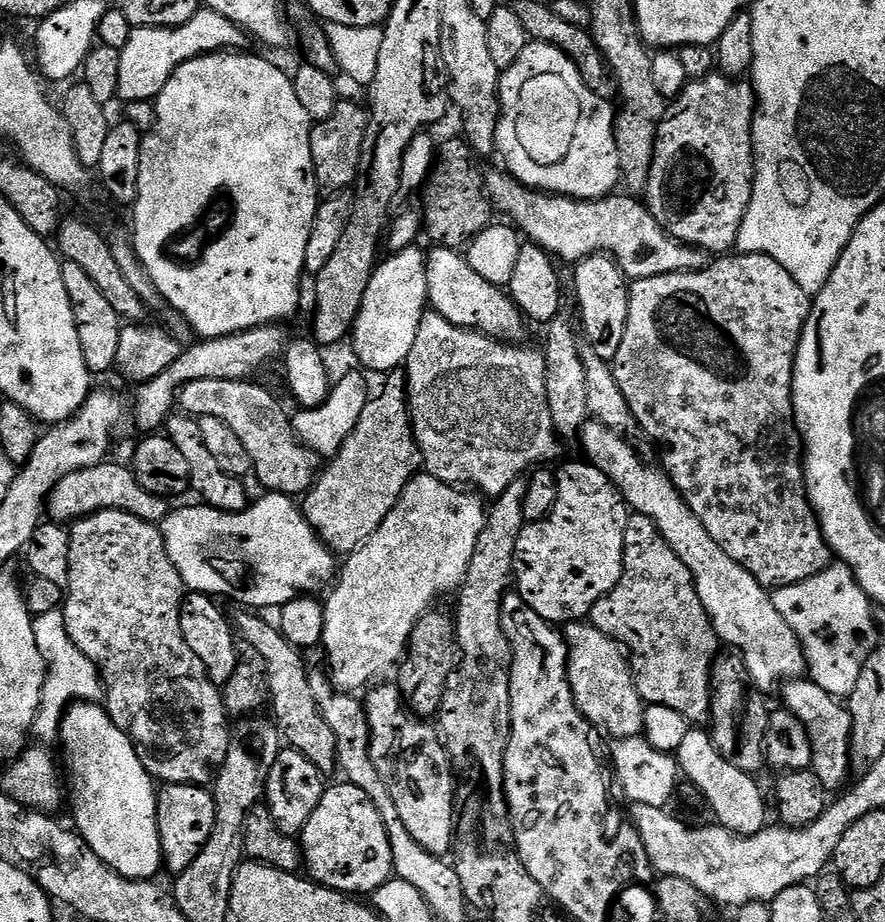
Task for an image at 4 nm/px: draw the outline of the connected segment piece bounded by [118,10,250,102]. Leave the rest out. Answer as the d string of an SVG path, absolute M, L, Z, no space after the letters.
M207 10L197 12L192 21L177 28L133 28L126 46L120 49L119 99L124 102L155 101L180 64L225 50L244 50L247 44L250 44L247 32L230 22L230 18L222 18L222 14Z

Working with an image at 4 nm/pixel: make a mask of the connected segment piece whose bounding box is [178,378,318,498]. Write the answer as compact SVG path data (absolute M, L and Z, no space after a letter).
M202 378L198 382L190 382L178 393L178 408L181 413L206 418L218 418L226 422L234 434L238 434L242 446L250 453L252 472L258 483L268 492L281 492L284 496L300 498L307 493L318 476L317 457L313 452L304 447L303 442L296 435L293 428L293 417L290 412L280 405L280 400L268 388L256 384L260 382L249 382L247 380L227 380L226 378Z

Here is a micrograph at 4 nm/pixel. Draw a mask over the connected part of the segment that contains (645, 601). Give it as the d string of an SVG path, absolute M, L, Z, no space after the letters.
M632 512L626 522L622 578L610 594L594 602L590 623L624 645L645 705L670 707L689 722L707 721L710 670L722 641L698 598L690 570L662 538L658 526L641 512Z

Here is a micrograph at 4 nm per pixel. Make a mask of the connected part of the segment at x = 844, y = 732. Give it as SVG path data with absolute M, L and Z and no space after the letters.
M810 678L789 680L779 689L778 695L784 699L783 707L802 726L806 726L806 734L812 747L811 771L822 782L825 790L843 789L844 779L850 773L850 757L852 754L852 716L847 707L837 697L831 696L822 686L818 686Z

